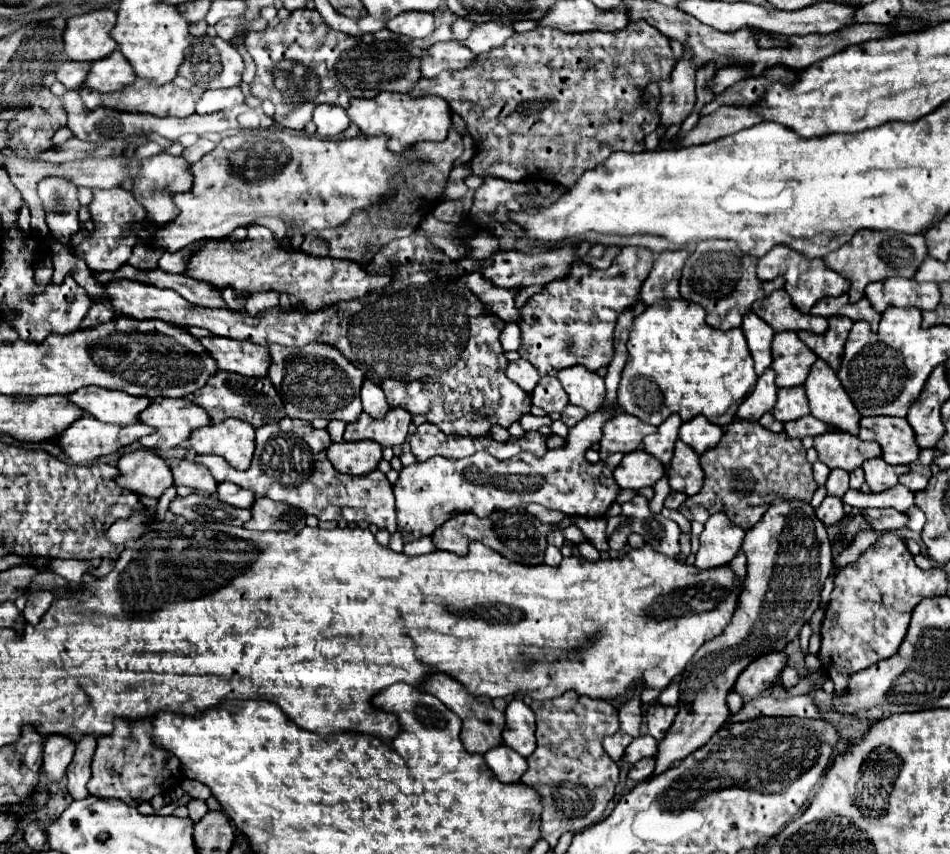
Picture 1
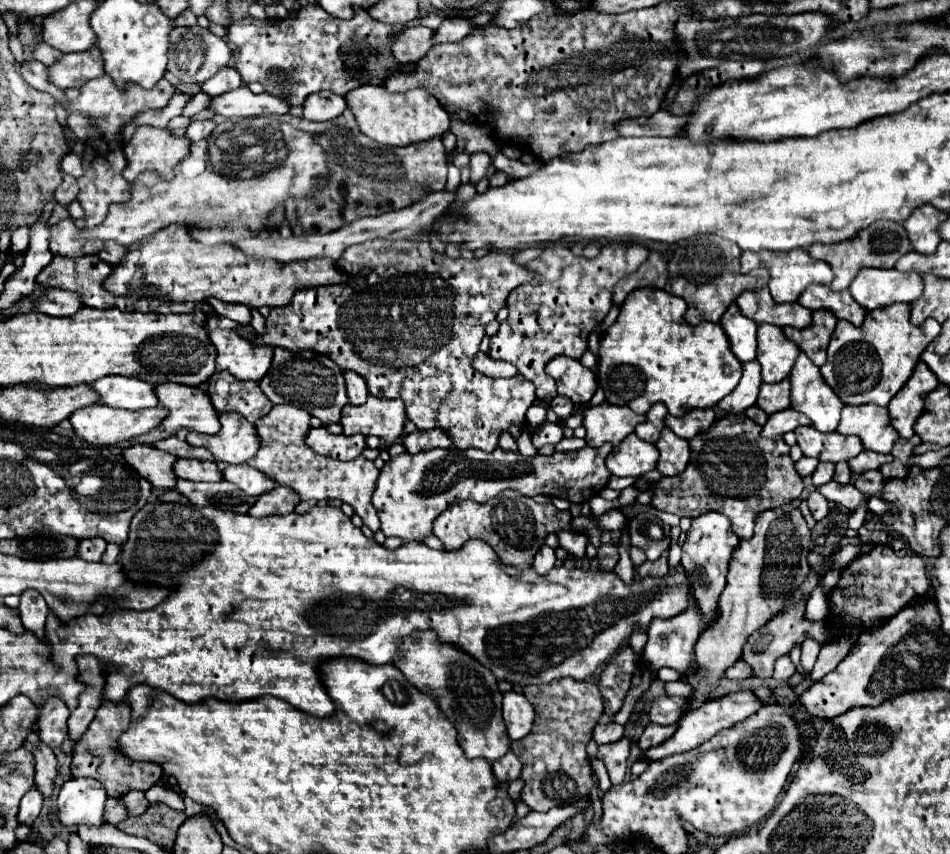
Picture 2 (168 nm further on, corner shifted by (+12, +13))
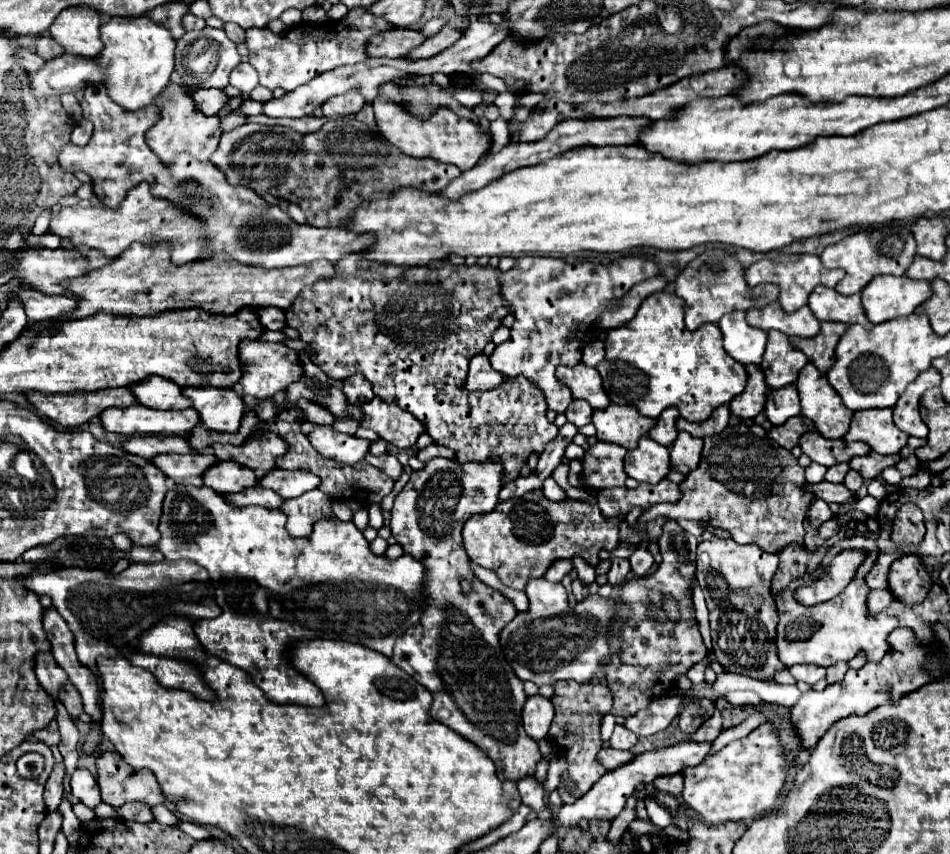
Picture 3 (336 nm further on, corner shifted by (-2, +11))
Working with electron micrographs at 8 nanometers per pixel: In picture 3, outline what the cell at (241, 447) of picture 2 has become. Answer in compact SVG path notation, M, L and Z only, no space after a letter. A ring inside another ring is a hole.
M265 432L261 438L247 440L247 444L243 444L243 446L215 444L213 452L219 460L235 458L235 462L239 462L251 470L269 472L275 468L275 460L287 452L287 444L275 432Z

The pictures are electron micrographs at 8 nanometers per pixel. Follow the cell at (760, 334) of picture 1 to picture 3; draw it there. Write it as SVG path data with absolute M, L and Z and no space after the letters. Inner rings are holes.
M731 312L719 320L725 352L741 364L761 364L767 334L745 322L745 312Z

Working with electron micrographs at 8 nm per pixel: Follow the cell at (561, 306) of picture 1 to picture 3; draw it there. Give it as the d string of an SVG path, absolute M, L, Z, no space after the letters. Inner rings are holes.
M525 256L517 260L509 272L499 274L501 294L509 302L509 310L515 316L511 326L511 338L495 348L489 356L491 366L513 378L525 376L535 384L547 402L547 408L563 414L573 402L569 388L555 378L557 366L575 366L581 362L579 338L595 328L597 316L611 306L613 300L619 300L629 292L635 282L643 282L659 274L659 268L651 260L641 258L617 258L609 266L585 264L567 264L561 258L545 256Z

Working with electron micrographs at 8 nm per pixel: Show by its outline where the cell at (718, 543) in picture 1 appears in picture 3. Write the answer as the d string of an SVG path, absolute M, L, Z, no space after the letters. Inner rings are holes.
M713 536L711 540L701 542L697 546L697 582L703 588L709 608L713 650L727 654L731 662L741 668L759 672L759 680L773 680L775 672L785 670L783 662L779 662L779 656L775 652L775 626L779 622L779 616L775 598L771 596L771 578L777 572L777 568L779 568L779 556L763 552L757 544L741 546L735 540L721 540Z

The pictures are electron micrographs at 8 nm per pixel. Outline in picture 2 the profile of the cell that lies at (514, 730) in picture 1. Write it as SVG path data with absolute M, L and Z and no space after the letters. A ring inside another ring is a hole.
M505 692L503 694L503 720L507 728L507 736L511 740L521 740L531 732L533 726L533 706L529 700L519 692Z

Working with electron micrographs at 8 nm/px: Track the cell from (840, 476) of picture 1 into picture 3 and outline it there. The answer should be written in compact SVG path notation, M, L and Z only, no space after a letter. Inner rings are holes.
M835 464L835 466L831 466L831 468L827 470L827 474L825 474L825 480L827 480L827 482L841 484L847 472L849 472L849 464Z

